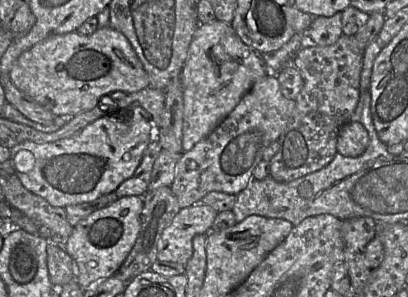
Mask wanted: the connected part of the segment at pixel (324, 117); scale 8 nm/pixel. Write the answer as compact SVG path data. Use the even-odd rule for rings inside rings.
M342 34L331 45L303 45L292 64L303 78L303 87L295 98L295 109L280 135L279 150L270 161L270 176L282 183L316 172L328 165L337 151L341 127L351 120L360 98L360 80L364 50L353 36Z

